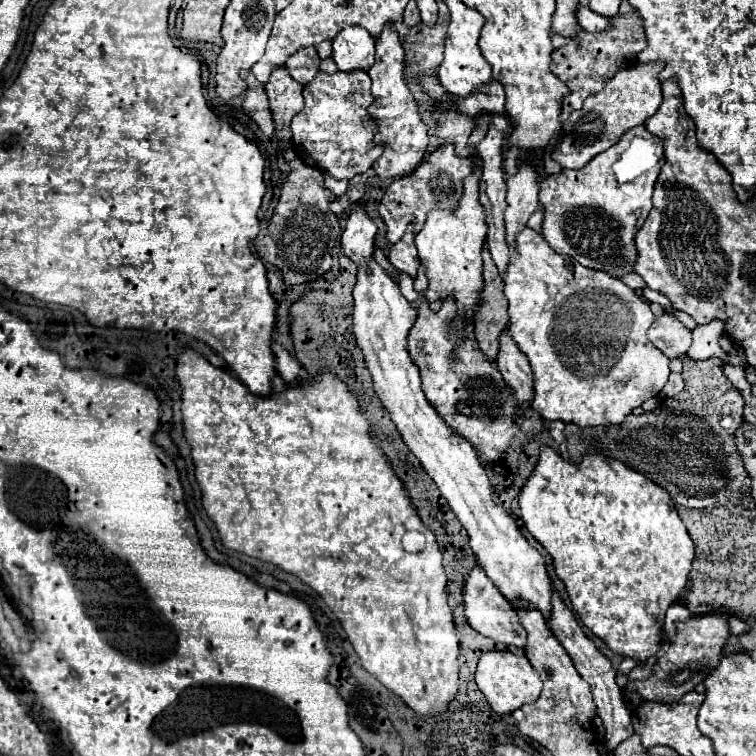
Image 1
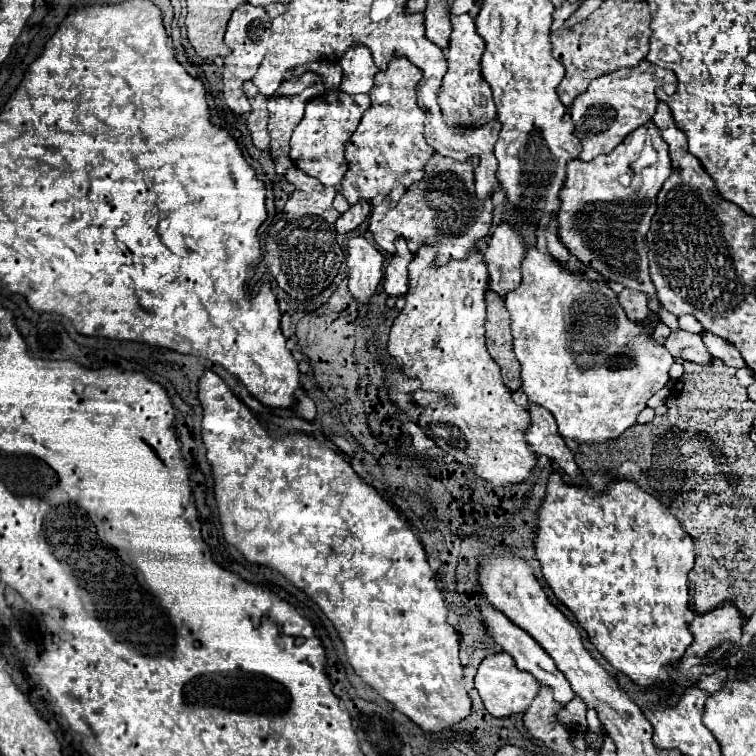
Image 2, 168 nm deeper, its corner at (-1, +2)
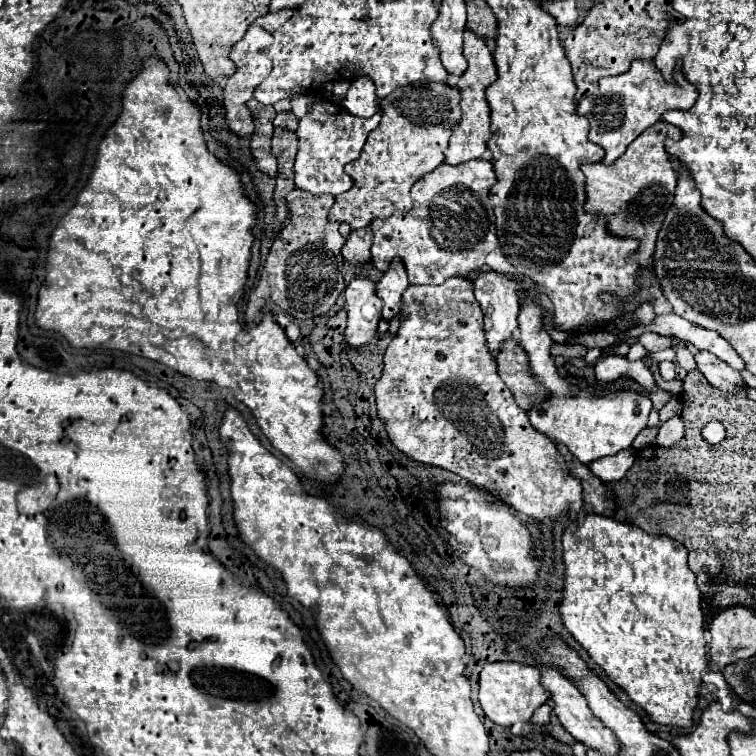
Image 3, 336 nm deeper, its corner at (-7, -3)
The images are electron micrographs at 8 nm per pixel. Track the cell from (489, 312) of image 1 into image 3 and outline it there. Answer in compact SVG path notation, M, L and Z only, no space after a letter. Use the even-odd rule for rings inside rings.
M510 339L504 343L502 351L496 355L498 375L514 395L516 403L528 411L532 405L538 405L540 401L546 401L550 397L548 391L542 391L542 385L532 377L528 369L528 357L520 345Z

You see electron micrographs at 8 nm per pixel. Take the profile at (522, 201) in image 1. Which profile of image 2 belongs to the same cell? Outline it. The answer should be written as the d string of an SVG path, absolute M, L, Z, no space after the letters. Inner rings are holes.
M500 222L490 236L486 248L486 262L490 274L490 288L500 296L506 296L522 280L522 260L526 256L524 240L512 222Z

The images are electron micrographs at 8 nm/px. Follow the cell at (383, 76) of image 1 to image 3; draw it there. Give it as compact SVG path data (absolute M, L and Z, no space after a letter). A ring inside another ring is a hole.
M424 81L418 85L406 85L394 91L392 97L380 101L382 121L368 135L360 157L346 169L352 179L352 189L336 197L336 203L328 213L330 221L346 221L352 231L370 225L376 217L386 219L394 211L408 213L412 209L410 187L444 161L444 149L448 147L448 139L452 135L452 123L456 125L462 117L458 103L460 89L450 83Z

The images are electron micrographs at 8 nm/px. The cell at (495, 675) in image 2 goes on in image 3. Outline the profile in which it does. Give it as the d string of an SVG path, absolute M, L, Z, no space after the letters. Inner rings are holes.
M488 663L480 671L480 691L478 701L490 721L496 725L510 727L514 723L526 723L534 715L534 711L550 699L550 693L540 683L540 671L536 667L528 667L522 663Z

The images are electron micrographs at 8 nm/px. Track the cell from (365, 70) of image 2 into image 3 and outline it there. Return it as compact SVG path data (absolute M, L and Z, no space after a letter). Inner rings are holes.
M360 77L350 83L350 89L342 101L342 107L356 117L372 117L376 113L374 83L368 77Z

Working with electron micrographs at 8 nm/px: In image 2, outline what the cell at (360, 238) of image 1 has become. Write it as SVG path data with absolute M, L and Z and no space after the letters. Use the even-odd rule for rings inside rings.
M358 232L350 234L348 240L348 288L360 304L368 304L382 280L382 254L378 248Z

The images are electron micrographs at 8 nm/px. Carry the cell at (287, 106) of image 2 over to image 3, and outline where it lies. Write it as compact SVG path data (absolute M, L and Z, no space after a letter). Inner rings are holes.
M274 129L272 135L272 155L278 161L278 175L292 175L294 159L296 159L296 133L288 133L284 129Z

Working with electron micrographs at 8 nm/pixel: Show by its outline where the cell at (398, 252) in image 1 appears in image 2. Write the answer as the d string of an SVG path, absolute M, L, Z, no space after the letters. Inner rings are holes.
M402 236L396 238L396 254L386 268L386 282L384 282L384 290L388 296L406 294L406 268L412 258L414 256L408 252L408 246L402 240Z

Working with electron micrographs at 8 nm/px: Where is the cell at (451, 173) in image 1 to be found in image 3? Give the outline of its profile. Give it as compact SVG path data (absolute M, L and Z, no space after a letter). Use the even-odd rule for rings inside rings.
M474 159L460 165L440 165L428 177L420 179L410 195L414 199L410 213L394 213L388 219L376 219L370 223L374 245L372 245L372 261L378 271L386 271L392 259L400 259L408 273L410 285L440 285L450 277L468 277L468 273L480 269L490 251L498 247L494 211L488 201L490 187L496 183L496 175L492 163L486 159Z

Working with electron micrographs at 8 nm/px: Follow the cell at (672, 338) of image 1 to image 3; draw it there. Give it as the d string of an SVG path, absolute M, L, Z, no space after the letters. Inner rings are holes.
M700 351L694 359L696 359L696 365L702 371L702 375L716 389L720 389L724 393L736 393L736 391L748 387L742 379L740 371L734 371L730 365L722 363L716 355L712 355L708 351Z

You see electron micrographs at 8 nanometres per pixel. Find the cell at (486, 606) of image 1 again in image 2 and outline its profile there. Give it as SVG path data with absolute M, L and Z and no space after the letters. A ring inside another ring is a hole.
M480 594L478 600L480 600L480 614L482 614L482 620L484 620L484 626L486 626L486 632L490 634L490 638L492 638L504 652L508 652L508 654L514 658L514 662L516 662L516 666L518 666L520 670L530 672L540 684L552 686L552 688L554 688L554 698L556 698L558 702L562 702L562 704L570 702L570 700L574 698L574 692L572 692L566 676L562 676L562 672L558 672L558 668L556 668L554 660L548 656L548 652L546 652L532 636L528 636L526 630L514 626L508 616L504 616L504 614L498 612L498 610L494 610L494 606L486 600L484 594Z

